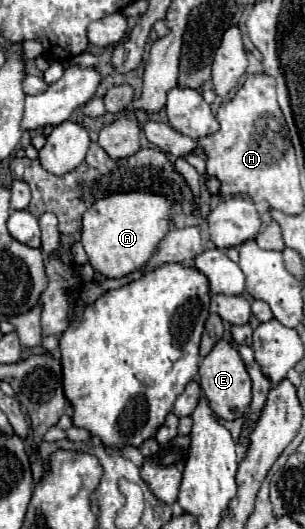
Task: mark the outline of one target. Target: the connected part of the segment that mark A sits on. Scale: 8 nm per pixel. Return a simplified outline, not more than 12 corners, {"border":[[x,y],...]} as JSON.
{"border":[[140,191],[82,215],[94,271],[140,269],[170,229],[172,203]]}

